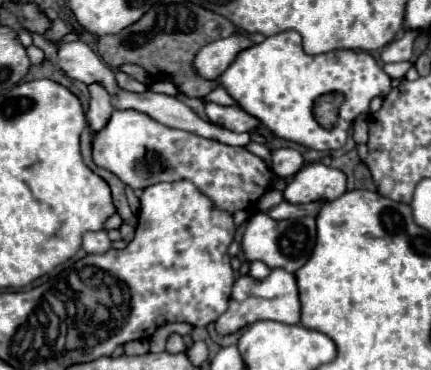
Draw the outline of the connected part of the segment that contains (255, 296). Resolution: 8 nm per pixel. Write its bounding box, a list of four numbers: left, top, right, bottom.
[216,268,300,334]

